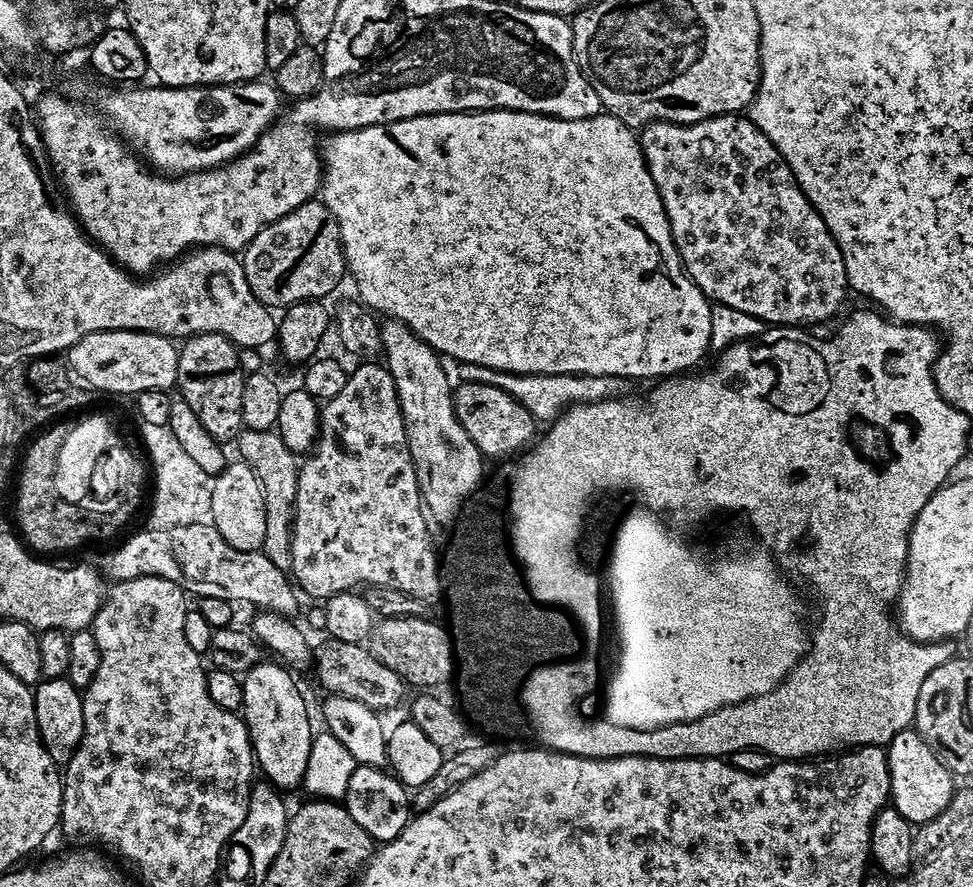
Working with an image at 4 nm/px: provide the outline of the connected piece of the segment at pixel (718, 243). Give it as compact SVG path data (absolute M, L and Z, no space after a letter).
M739 115L734 116L719 116L713 120L707 120L701 124L661 124L659 122L648 125L647 128L643 129L642 132L642 155L644 157L644 166L648 169L648 179L651 187L654 189L655 195L658 197L658 204L664 207L664 216L668 219L668 228L672 231L672 244L676 247L676 252L680 255L680 260L684 263L684 268L688 271L688 276L693 280L694 283L700 287L700 292L704 296L709 296L713 300L716 306L721 309L729 308L730 310L741 311L742 314L752 315L754 318L761 320L765 326L812 326L808 324L817 324L818 326L823 325L824 312L825 310L836 310L839 309L840 299L843 298L844 292L846 293L845 285L842 283L842 264L838 259L838 249L828 234L827 228L820 223L815 212L812 211L811 207L806 203L801 191L796 187L795 183L791 179L786 178L785 173L782 171L781 165L778 163L777 157L774 155L773 149L770 147L767 140L756 131L756 125L749 122L747 119L741 118Z

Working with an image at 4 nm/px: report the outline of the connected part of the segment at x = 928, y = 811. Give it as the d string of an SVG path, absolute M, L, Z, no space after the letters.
M915 730L898 734L887 745L888 780L892 783L891 807L907 820L909 825L923 826L941 817L952 802L954 795L954 777L938 762L930 747L922 742Z

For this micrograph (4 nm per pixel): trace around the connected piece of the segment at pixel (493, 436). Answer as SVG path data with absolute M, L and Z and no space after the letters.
M460 384L460 387L464 392L458 387L454 392L460 397L460 412L456 416L464 416L463 424L468 424L468 428L472 428L470 438L476 436L473 441L480 447L485 457L512 455L515 457L517 453L533 443L534 419L519 401L490 384Z

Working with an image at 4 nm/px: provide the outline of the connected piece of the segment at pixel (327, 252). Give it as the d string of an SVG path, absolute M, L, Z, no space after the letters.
M322 202L303 204L298 210L286 214L286 218L269 224L260 231L258 238L254 238L254 242L244 249L242 267L253 300L269 310L289 310L297 305L323 301L323 296L330 295L339 286L340 275L343 277L346 272L340 229L336 227L331 212Z

